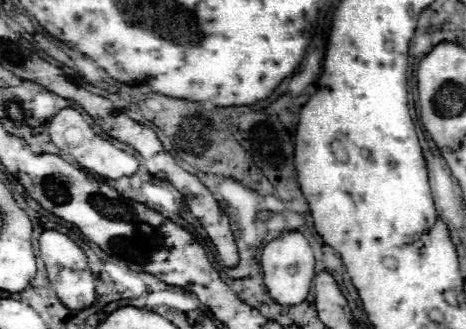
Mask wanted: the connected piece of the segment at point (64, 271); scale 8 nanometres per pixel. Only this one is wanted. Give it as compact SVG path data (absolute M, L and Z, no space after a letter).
M43 231L39 235L39 253L47 267L51 287L55 289L61 303L71 311L83 311L95 301L95 279L87 265L87 257L79 245L75 245L67 235L59 231Z

